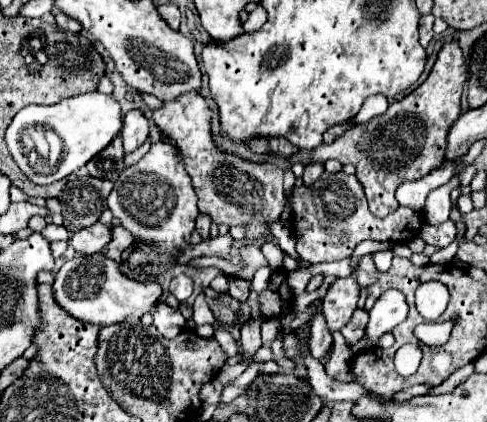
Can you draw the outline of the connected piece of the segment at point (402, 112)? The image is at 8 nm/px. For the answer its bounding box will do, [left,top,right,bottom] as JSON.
[301,41,467,217]

